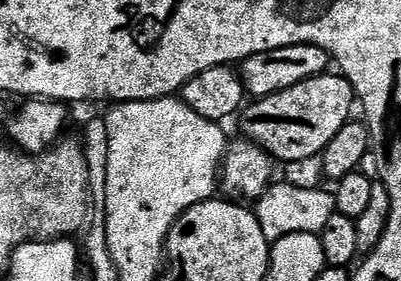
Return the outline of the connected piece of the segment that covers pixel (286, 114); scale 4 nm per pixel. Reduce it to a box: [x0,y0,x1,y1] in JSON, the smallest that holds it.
[240,72,356,163]

